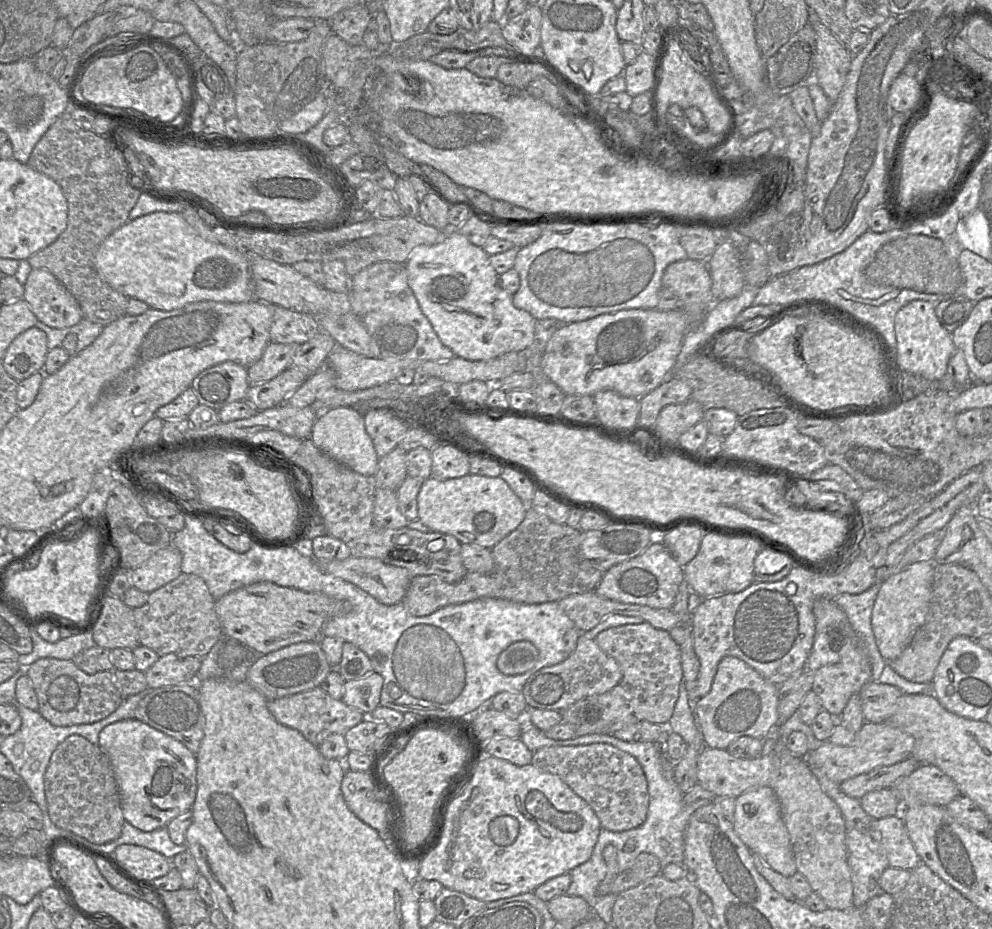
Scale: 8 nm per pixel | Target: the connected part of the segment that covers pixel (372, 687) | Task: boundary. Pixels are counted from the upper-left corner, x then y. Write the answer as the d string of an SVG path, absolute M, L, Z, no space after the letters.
M373 671L361 679L346 681L341 700L364 714L371 714L380 704L382 686L383 677Z

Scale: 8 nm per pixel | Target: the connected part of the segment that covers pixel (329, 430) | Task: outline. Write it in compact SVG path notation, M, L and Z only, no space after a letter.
M336 407L322 411L317 415L310 439L317 448L344 466L363 476L374 476L380 458L366 432L363 413L357 408Z

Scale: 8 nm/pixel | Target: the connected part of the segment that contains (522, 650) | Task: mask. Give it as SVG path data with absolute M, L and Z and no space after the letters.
M517 641L499 654L496 666L504 675L519 675L533 668L538 657L539 651L534 644Z

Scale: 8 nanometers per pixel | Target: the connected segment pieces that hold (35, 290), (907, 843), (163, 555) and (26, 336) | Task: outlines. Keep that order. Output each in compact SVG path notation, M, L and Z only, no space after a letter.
M46 269L31 270L24 284L23 299L37 319L49 327L71 327L83 319L77 300Z
M895 815L873 819L872 828L880 834L889 867L912 871L922 863L900 817Z
M171 545L130 571L130 582L134 588L150 594L175 580L182 573L181 563L180 551Z
M33 326L11 342L2 364L12 378L22 381L38 371L43 371L47 353L46 333Z

